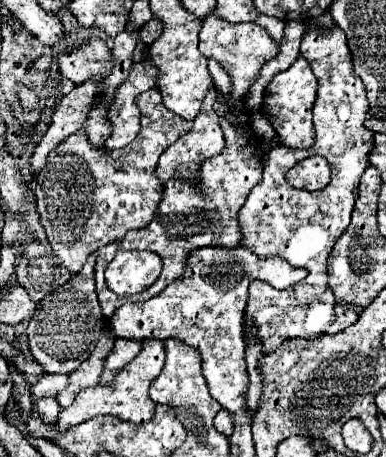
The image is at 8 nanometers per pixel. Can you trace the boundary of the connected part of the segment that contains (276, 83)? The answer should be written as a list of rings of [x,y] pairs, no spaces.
[[[298,57],[290,69],[280,71],[268,83],[262,101],[262,115],[274,125],[280,141],[294,149],[308,149],[314,143],[314,125],[312,125],[312,105],[316,101],[318,83],[310,69],[310,63],[304,57]]]

